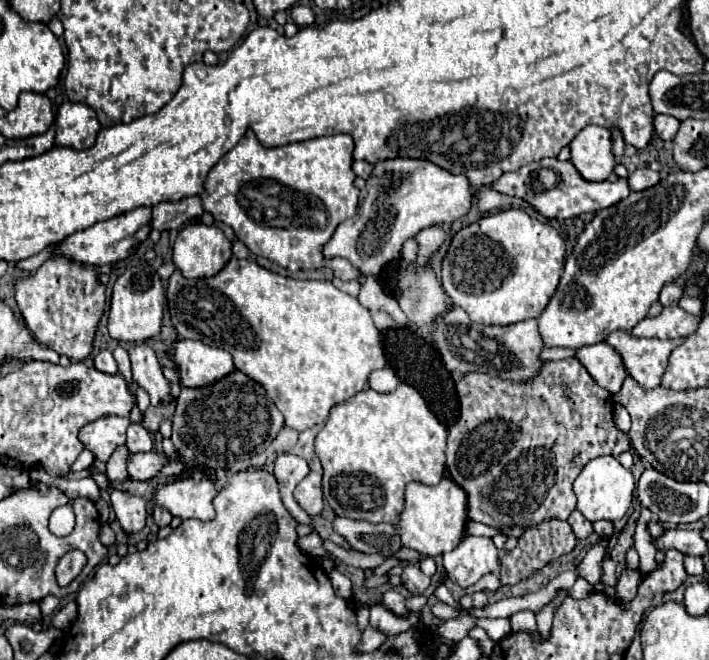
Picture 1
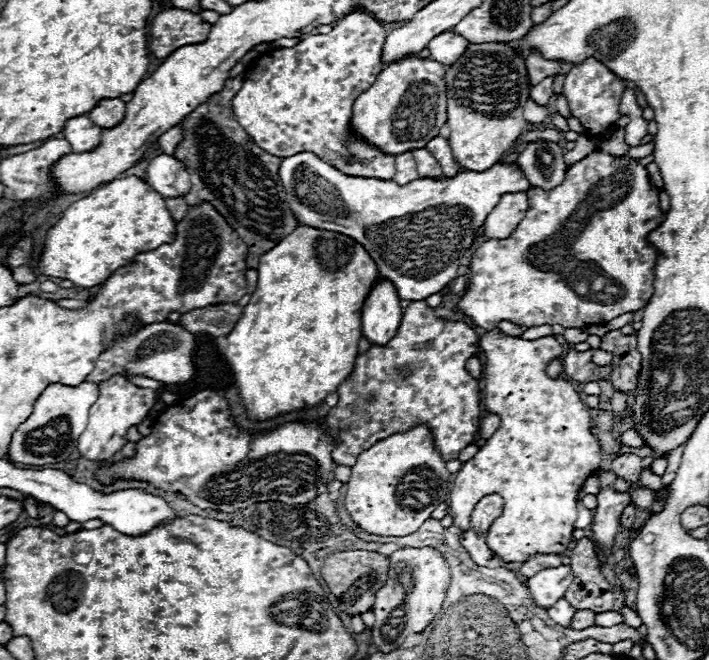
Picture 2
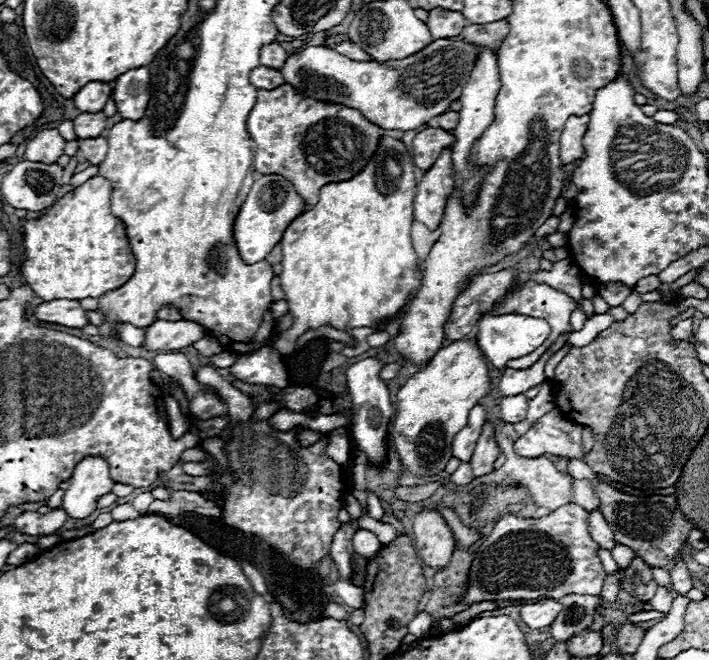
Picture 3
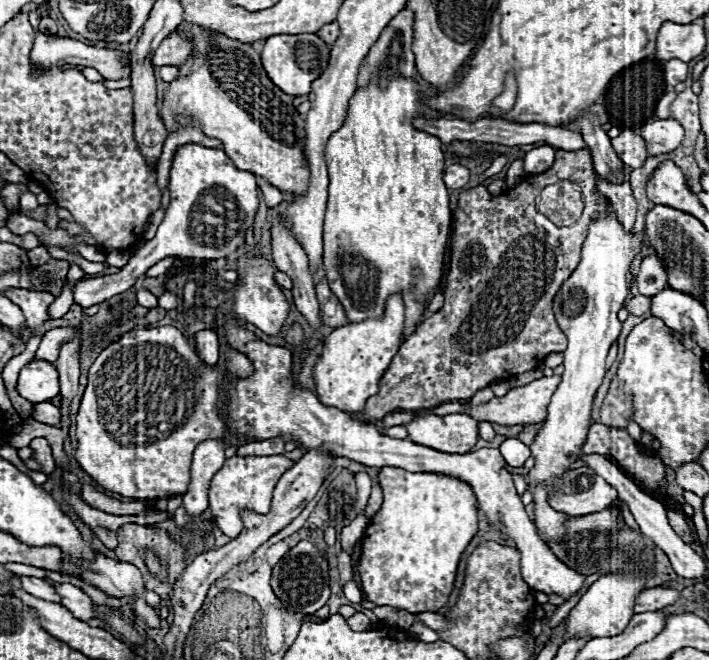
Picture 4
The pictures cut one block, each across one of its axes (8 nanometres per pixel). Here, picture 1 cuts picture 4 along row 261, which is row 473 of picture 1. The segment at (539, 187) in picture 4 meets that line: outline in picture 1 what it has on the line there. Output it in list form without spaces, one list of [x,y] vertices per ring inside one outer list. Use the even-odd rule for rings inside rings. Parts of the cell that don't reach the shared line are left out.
[[[576,358],[546,362],[528,382],[502,380],[498,376],[470,372],[458,386],[460,418],[448,430],[446,466],[452,480],[468,496],[468,518],[492,528],[532,526],[548,518],[568,520],[576,510],[572,484],[588,460],[608,454],[618,458],[630,448],[630,440],[612,422],[612,394],[600,388]]]

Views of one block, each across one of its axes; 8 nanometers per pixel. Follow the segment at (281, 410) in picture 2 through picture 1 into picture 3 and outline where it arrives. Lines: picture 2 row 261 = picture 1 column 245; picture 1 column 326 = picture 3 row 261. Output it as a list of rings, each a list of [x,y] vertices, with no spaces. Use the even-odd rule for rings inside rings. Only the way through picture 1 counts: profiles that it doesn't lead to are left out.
[[[382,136],[380,144],[372,156],[372,160],[368,160],[368,164],[356,174],[352,176],[352,180],[342,180],[336,184],[326,184],[324,188],[320,188],[320,200],[314,208],[310,208],[308,212],[300,214],[284,232],[280,244],[282,244],[282,288],[286,292],[286,302],[290,308],[290,314],[294,316],[294,326],[288,330],[288,334],[292,336],[300,336],[304,334],[308,328],[320,328],[324,324],[332,324],[338,330],[348,330],[348,328],[376,328],[380,326],[384,320],[396,316],[400,312],[400,308],[408,302],[412,290],[416,290],[420,286],[420,274],[414,272],[414,266],[418,264],[418,256],[412,248],[412,212],[414,212],[414,190],[416,190],[416,178],[414,178],[414,162],[412,162],[412,154],[408,152],[408,148],[404,146],[402,140],[390,138],[390,136]]]

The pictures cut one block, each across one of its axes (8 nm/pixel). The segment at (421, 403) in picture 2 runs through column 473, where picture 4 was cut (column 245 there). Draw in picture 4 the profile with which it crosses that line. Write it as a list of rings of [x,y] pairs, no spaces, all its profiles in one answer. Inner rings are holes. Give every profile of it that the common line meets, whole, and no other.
[[[224,316],[222,328],[226,334],[228,344],[246,354],[248,360],[254,366],[254,372],[246,378],[234,378],[224,386],[224,396],[230,398],[222,412],[230,432],[230,438],[234,442],[260,442],[260,440],[272,440],[282,436],[286,442],[294,442],[298,448],[304,446],[310,450],[324,450],[326,454],[332,454],[334,458],[348,458],[354,462],[360,462],[370,468],[404,468],[410,472],[436,472],[436,474],[448,474],[464,480],[472,486],[478,508],[484,510],[486,518],[490,520],[490,526],[506,532],[514,538],[516,548],[522,554],[522,576],[528,582],[532,590],[544,592],[544,594],[562,594],[564,598],[572,598],[584,584],[584,578],[580,572],[570,570],[564,562],[556,560],[556,556],[546,548],[546,544],[538,538],[536,528],[532,520],[528,518],[524,504],[520,496],[516,494],[512,474],[508,472],[508,464],[504,462],[500,450],[496,448],[480,448],[472,450],[468,454],[446,454],[438,452],[434,448],[422,446],[412,442],[410,438],[398,440],[380,434],[380,430],[372,424],[362,424],[358,420],[352,420],[348,414],[326,408],[318,402],[318,398],[306,390],[302,384],[292,380],[292,352],[282,346],[270,346],[262,342],[254,332],[238,326],[236,318]]]

